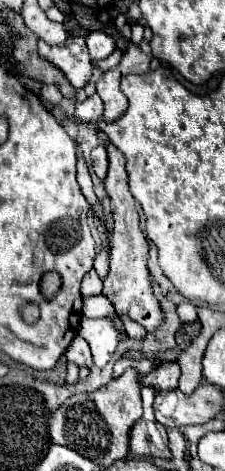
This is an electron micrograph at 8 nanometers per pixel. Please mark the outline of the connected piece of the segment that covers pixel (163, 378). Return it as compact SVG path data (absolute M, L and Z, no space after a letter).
M162 363L156 371L148 373L142 377L144 387L152 387L156 391L170 391L178 389L178 377L180 377L180 367L176 363Z

